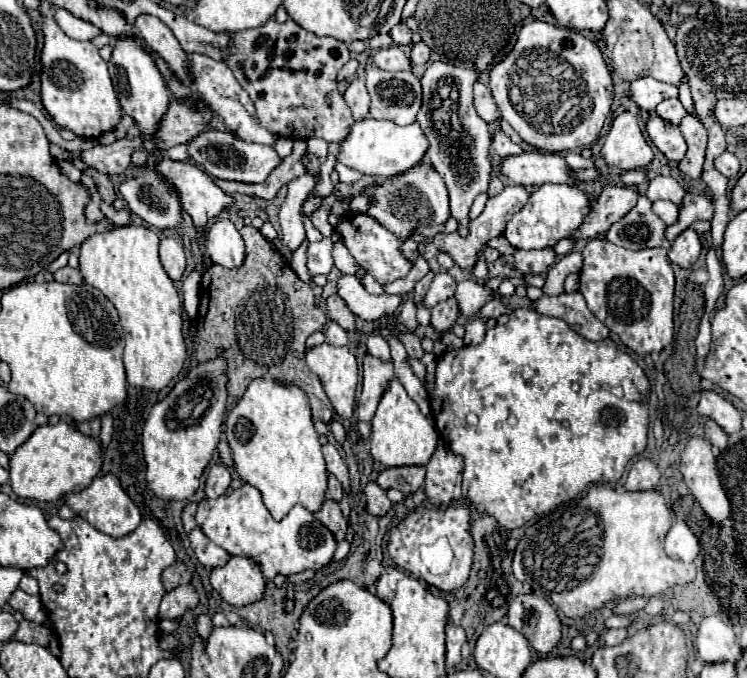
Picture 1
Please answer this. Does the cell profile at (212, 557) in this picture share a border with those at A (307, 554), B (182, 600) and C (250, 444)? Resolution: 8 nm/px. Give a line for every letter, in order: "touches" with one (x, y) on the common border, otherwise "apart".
A: touches (213, 541)
B: apart
C: apart

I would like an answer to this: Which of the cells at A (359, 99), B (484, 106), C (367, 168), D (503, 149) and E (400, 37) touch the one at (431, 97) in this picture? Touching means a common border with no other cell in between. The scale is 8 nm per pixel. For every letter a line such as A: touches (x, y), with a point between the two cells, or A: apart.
A: apart
B: touches (475, 107)
C: touches (425, 136)
D: touches (490, 146)
E: apart

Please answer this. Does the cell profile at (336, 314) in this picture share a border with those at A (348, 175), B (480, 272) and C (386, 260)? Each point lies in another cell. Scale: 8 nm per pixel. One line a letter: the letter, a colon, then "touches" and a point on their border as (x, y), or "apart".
A: apart
B: apart
C: apart

